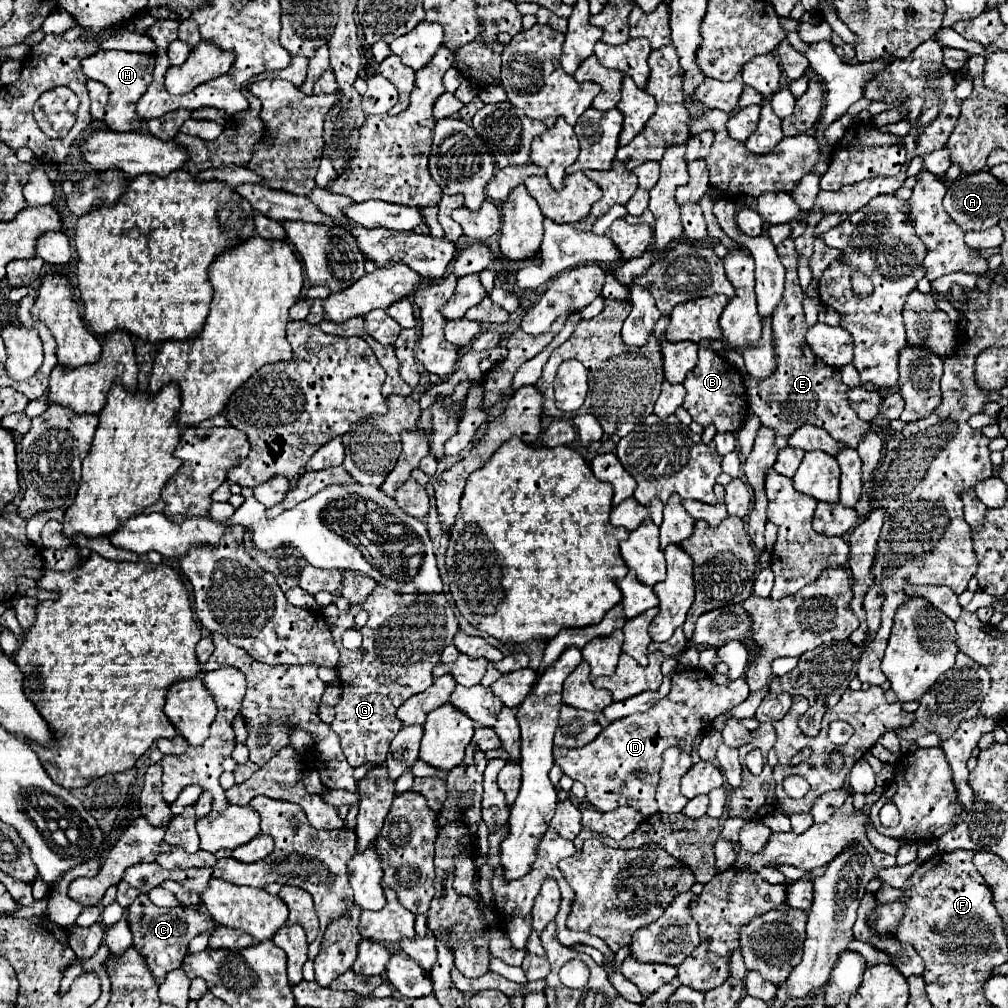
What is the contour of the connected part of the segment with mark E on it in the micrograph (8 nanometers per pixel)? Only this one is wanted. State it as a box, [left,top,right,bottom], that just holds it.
[747,240,869,448]

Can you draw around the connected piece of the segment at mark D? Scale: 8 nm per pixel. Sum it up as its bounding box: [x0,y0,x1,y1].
[553,670,749,818]

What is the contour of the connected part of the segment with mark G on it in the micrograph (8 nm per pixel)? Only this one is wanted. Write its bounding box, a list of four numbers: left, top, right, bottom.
[331,584,457,768]

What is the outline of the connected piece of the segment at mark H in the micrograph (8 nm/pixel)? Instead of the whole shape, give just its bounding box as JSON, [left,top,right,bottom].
[81,50,155,132]

